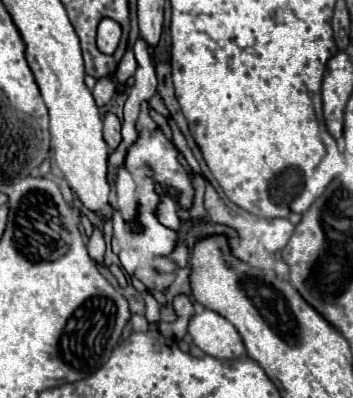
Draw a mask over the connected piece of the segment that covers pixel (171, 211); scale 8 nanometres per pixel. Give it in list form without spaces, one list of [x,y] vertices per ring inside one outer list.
[[[157,187],[157,191],[161,193],[161,203],[157,207],[157,215],[159,215],[159,221],[165,225],[165,227],[171,227],[175,231],[179,231],[179,217],[177,217],[177,207],[173,203],[171,197],[163,195],[163,191]]]

